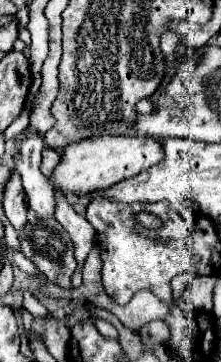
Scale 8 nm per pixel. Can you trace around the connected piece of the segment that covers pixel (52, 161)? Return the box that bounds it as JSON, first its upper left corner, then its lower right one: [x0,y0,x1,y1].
[41,147,61,177]

